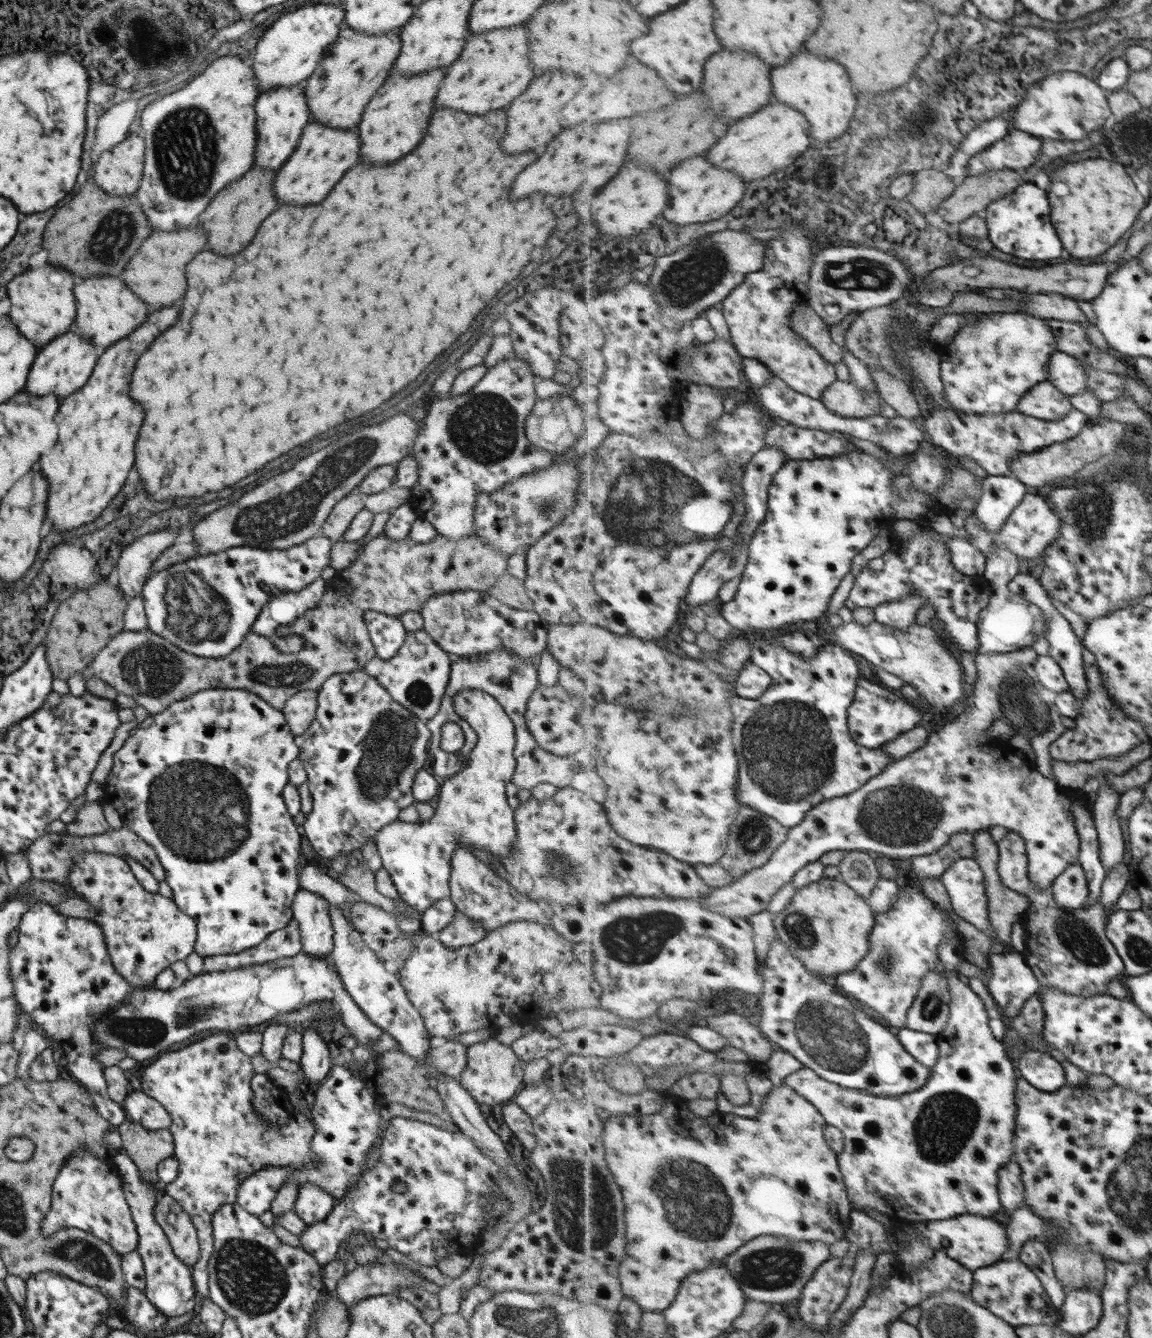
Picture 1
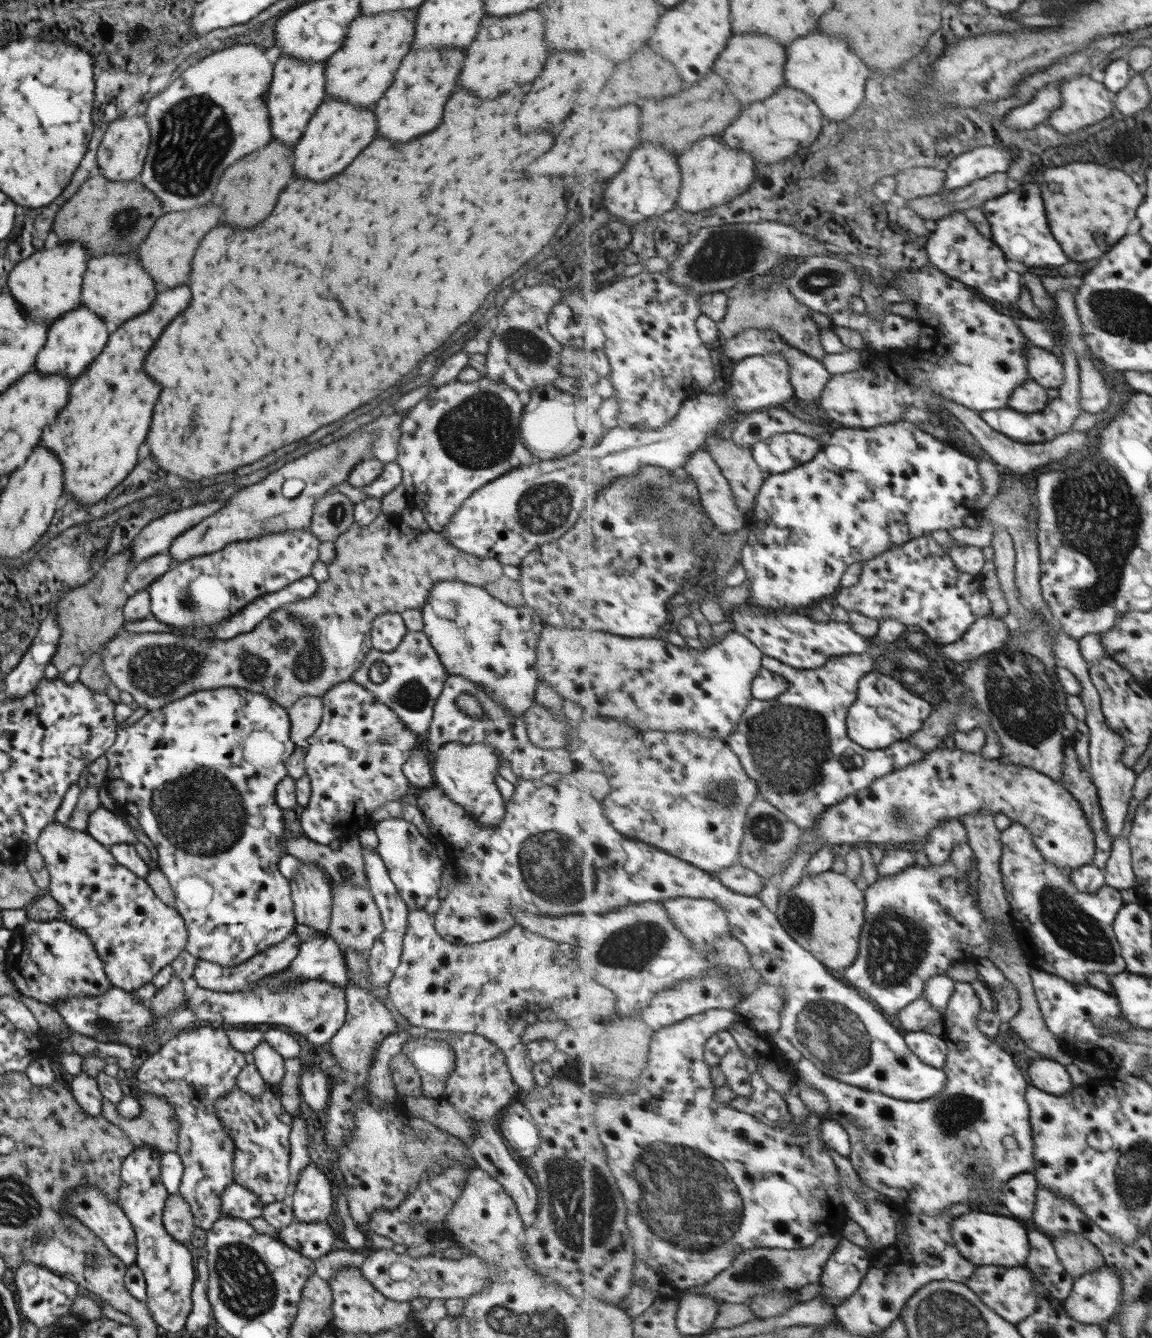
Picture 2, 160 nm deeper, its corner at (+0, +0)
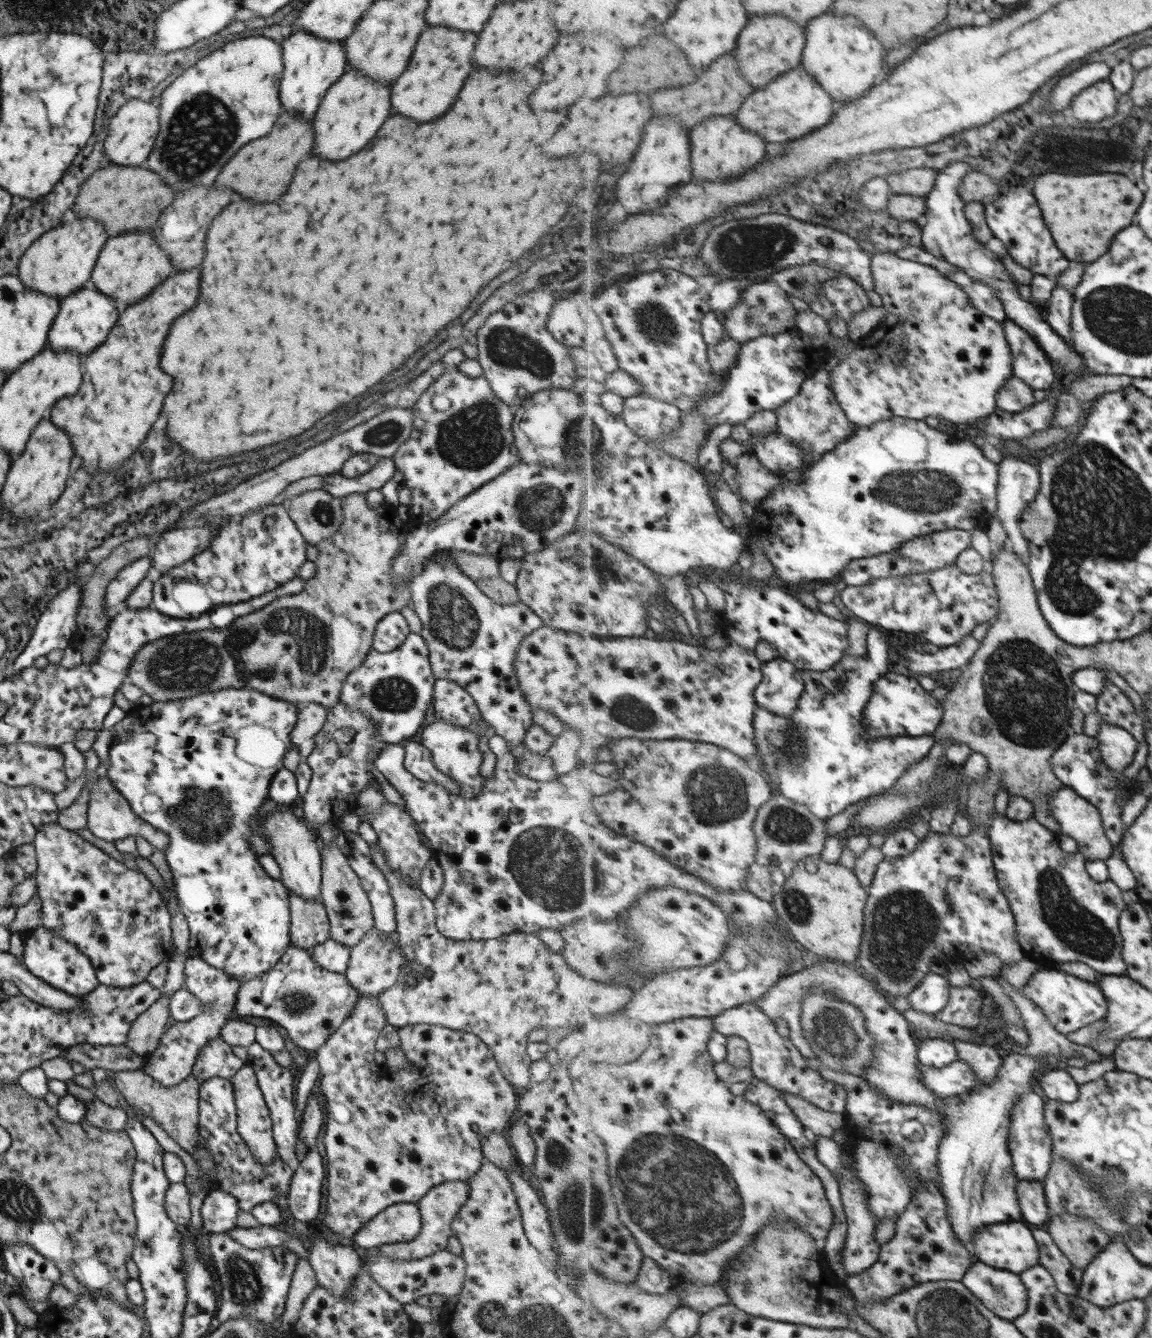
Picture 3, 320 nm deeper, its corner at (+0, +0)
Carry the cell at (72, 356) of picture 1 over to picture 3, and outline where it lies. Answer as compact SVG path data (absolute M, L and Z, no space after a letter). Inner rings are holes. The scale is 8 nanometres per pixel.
M91 285L77 289L68 297L59 300L58 312L47 333L45 348L55 354L69 352L69 354L80 354L82 357L91 354L105 340L107 333L115 325L121 313L120 310L120 305L113 298L93 289Z

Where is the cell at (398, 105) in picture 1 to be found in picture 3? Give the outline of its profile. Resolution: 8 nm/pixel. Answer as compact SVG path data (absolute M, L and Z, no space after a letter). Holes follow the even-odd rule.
M425 26L411 51L407 66L390 85L391 110L417 122L429 122L441 116L453 104L463 80L471 70L469 56L473 52L475 40L475 33L469 31Z

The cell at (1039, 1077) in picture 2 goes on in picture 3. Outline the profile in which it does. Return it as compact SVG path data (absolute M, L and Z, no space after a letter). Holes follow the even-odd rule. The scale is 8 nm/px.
M1065 1069L1047 1071L1038 1082L1045 1096L1051 1100L1073 1103L1080 1097L1080 1085Z

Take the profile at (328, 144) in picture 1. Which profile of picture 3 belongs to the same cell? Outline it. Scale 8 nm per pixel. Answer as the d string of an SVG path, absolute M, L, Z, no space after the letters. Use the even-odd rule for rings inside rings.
M347 68L327 89L314 112L312 127L315 144L311 154L317 154L325 160L343 160L369 144L369 140L389 116L390 85Z

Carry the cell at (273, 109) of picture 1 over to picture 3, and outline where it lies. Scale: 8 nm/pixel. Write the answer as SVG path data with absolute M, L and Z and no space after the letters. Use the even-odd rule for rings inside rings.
M299 29L289 32L286 38L279 40L282 54L282 75L278 90L280 105L283 111L312 120L327 89L346 71L346 52L343 41L323 41Z

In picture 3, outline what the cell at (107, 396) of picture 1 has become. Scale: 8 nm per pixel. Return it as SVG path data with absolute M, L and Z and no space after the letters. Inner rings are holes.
M199 266L185 269L171 275L151 289L151 292L140 301L121 308L117 321L107 337L91 354L82 357L82 378L79 389L71 396L59 399L51 406L47 415L52 425L67 433L71 440L71 450L81 458L83 466L91 474L93 470L111 470L119 466L131 452L141 444L151 424L161 412L163 396L171 390L171 378L159 368L159 354L163 348L163 338L167 336L169 324L189 310L199 294Z

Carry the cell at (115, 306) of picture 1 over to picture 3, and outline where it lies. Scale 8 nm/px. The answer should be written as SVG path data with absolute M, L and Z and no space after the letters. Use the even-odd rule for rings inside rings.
M150 230L127 231L107 237L99 251L88 285L113 298L121 308L140 301L174 272L167 253L154 241Z

